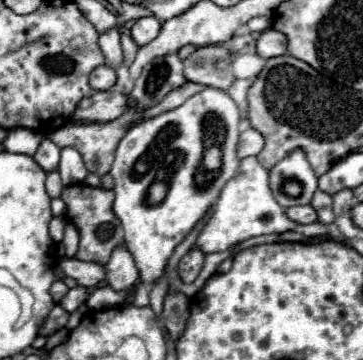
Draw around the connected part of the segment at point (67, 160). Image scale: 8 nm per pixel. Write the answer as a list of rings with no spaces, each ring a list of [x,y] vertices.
[[[63,147],[61,149],[59,173],[61,173],[65,187],[69,187],[73,183],[83,183],[83,179],[89,175],[89,171],[83,163],[83,157],[75,147]]]

